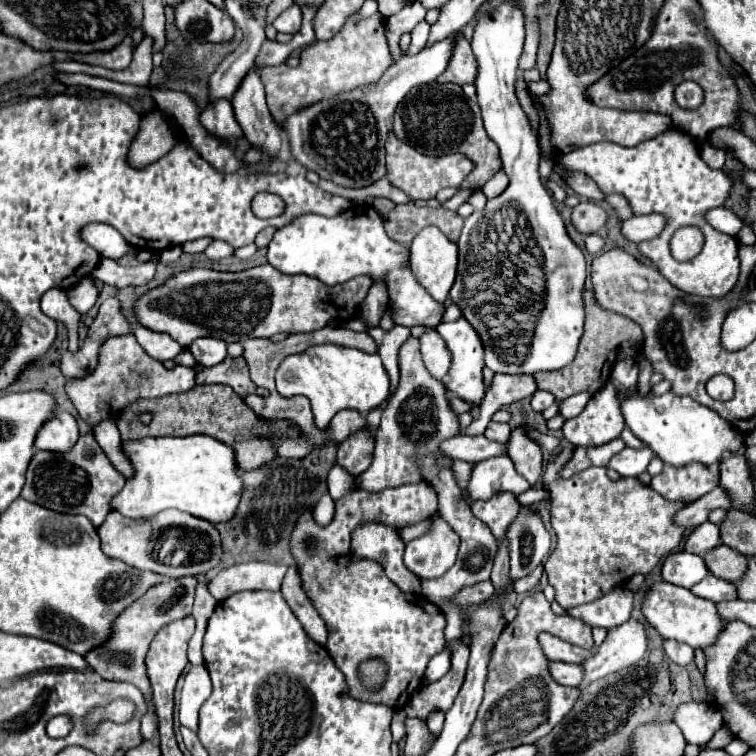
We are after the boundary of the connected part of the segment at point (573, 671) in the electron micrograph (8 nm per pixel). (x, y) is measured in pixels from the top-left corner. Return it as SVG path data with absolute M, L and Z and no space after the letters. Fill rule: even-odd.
M549 662L549 670L555 682L563 686L579 686L583 680L583 666L565 664L565 662Z

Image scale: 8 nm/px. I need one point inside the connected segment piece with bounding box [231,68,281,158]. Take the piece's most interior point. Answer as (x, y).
(249, 101)

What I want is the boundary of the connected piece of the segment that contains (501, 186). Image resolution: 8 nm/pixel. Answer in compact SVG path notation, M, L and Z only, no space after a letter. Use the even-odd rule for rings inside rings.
M497 172L491 180L485 182L485 186L481 190L485 192L487 198L495 198L495 196L499 196L507 188L507 184L509 184L509 178L505 176L505 172Z

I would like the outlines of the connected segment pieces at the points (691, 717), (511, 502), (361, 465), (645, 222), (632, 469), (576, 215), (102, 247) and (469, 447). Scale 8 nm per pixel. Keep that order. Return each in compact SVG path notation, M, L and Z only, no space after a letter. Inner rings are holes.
M687 702L677 708L675 722L679 724L687 744L705 748L713 734L723 726L723 716L713 704Z
M499 492L489 500L471 502L471 512L489 526L495 538L503 538L509 522L517 516L519 502L511 492Z
M367 428L361 434L353 434L347 438L337 452L337 464L341 464L351 476L359 476L373 458L373 438Z
M641 214L633 216L623 224L623 234L633 242L651 240L665 228L667 218L663 214Z
M625 448L609 460L607 468L613 468L623 477L638 477L647 470L653 456L655 456L655 452L651 448L643 448L643 450Z
M581 202L573 208L571 220L579 232L597 232L607 224L607 212L595 202Z
M89 224L83 230L83 238L103 256L111 260L119 260L125 254L133 254L133 248L127 244L127 240L107 224Z
M457 434L455 438L449 438L449 442L443 442L441 450L445 450L445 454L449 454L453 460L481 462L481 460L505 454L507 446L501 442L491 442L485 436Z

